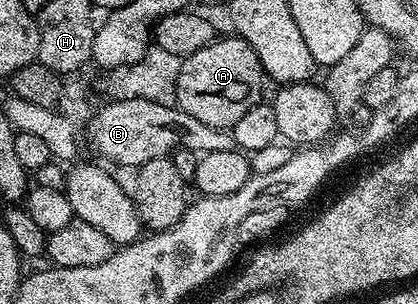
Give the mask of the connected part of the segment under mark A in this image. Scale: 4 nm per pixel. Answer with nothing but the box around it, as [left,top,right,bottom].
[176,38,265,129]

